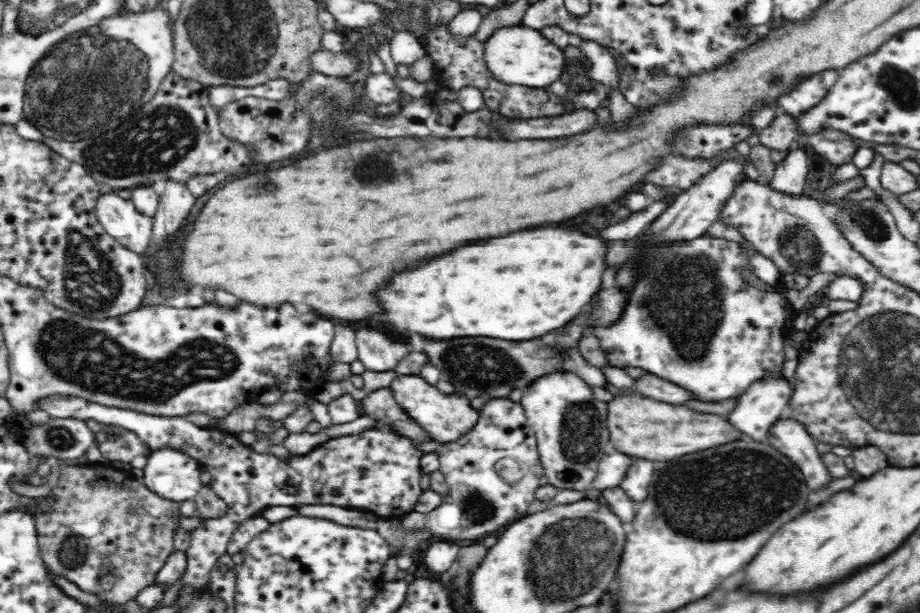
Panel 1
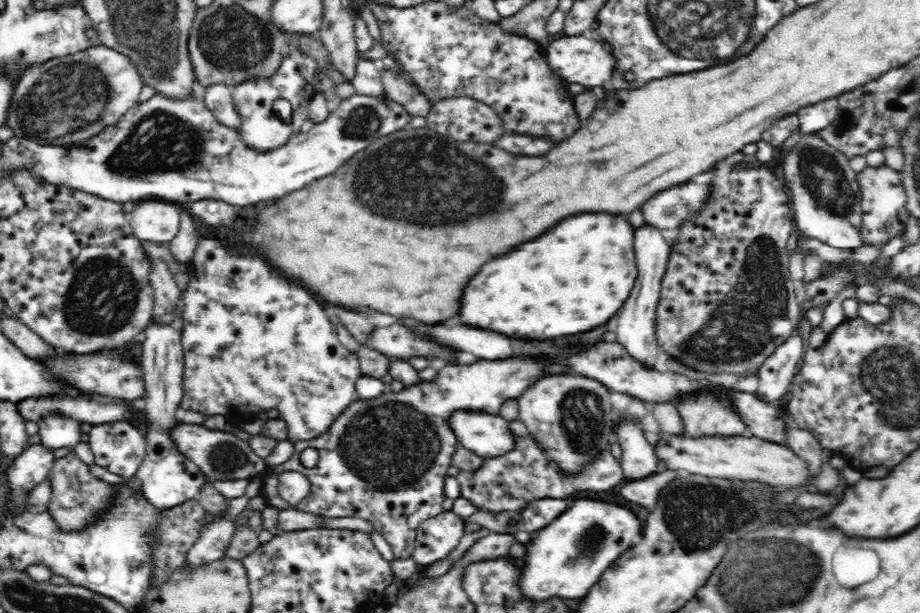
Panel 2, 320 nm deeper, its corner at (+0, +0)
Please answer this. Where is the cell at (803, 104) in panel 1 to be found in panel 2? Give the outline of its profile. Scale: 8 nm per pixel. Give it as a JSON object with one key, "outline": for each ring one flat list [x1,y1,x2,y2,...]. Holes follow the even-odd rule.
{"outline":[[836,97,798,109,796,116,799,119,800,131,805,134,817,134,820,130,824,130,836,119,838,109]]}

